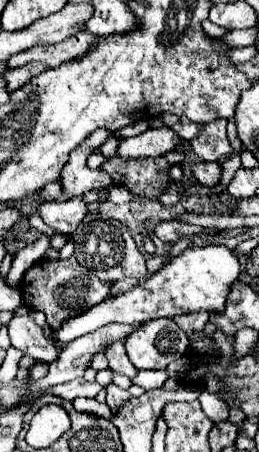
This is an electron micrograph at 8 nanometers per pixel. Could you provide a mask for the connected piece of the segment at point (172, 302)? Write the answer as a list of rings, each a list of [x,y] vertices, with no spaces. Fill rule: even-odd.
[[[206,245],[206,247],[188,247],[180,255],[172,257],[158,273],[150,275],[144,283],[134,289],[120,293],[116,297],[106,297],[102,303],[86,309],[84,313],[62,321],[60,329],[52,329],[52,337],[60,343],[70,343],[94,329],[100,329],[108,323],[128,323],[142,325],[144,321],[158,317],[176,317],[192,311],[216,311],[224,309],[230,283],[238,279],[240,263],[236,255],[224,245]]]

